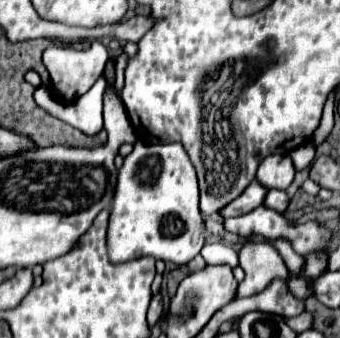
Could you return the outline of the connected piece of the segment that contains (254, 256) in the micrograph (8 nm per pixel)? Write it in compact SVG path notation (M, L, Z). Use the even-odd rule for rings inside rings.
M245 241L239 251L239 259L245 271L245 281L239 285L237 299L261 293L261 289L267 289L275 277L283 277L283 281L289 279L289 269L283 257L269 243Z

